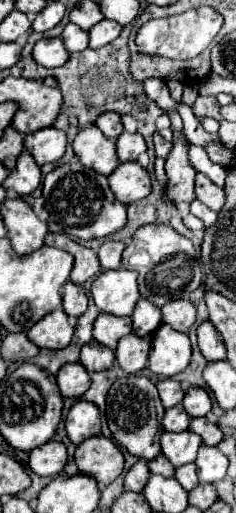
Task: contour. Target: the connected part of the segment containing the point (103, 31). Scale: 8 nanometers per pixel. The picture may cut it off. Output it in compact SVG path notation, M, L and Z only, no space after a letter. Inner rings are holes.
M102 19L100 23L96 23L88 35L90 35L90 47L92 49L98 49L98 47L104 47L108 43L112 43L122 31L122 25L116 23L116 21L108 21L108 19Z

